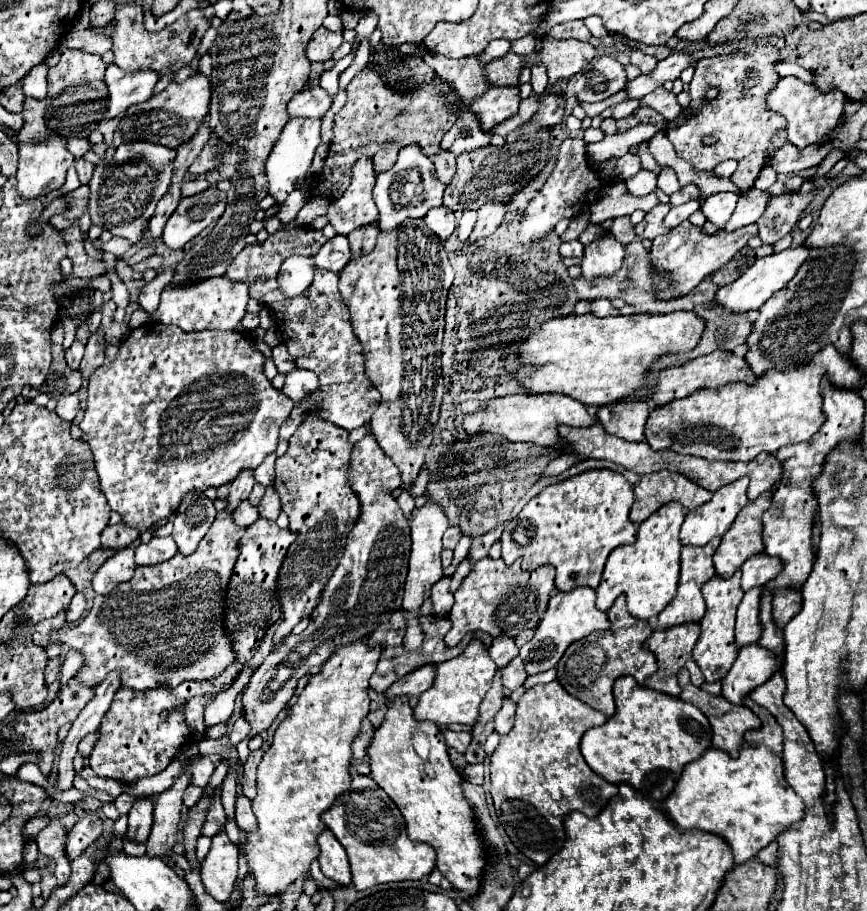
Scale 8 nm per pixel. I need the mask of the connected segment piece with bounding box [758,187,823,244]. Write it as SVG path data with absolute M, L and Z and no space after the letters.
M814 188L810 194L802 196L798 192L794 194L780 194L772 196L766 212L760 216L758 226L760 226L760 238L764 244L774 244L786 234L792 232L796 222L800 220L802 212L806 210L808 202L814 198L814 194L823 189Z

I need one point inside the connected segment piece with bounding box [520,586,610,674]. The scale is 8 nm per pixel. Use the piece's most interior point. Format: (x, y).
(571, 615)

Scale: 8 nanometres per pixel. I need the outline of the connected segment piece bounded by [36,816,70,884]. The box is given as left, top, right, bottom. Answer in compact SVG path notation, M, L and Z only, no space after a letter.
M62 816L50 818L48 826L36 836L36 844L42 856L48 856L54 860L56 870L54 876L58 884L68 882L70 876L70 860L66 856L66 828L62 824Z

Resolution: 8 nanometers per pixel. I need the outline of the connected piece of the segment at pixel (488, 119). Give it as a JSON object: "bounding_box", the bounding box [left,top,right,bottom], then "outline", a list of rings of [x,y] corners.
{"bounding_box":[472,86,520,130],"outline":[[[516,86],[490,88],[480,100],[472,104],[472,110],[478,114],[484,130],[496,128],[500,122],[512,118],[518,112],[520,94]]]}

